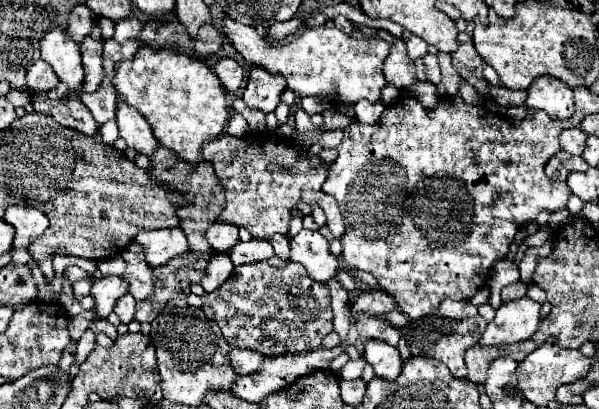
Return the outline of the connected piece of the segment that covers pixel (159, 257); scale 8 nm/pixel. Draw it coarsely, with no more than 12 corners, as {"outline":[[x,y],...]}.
{"outline":[[180,228],[142,230],[136,238],[150,266],[186,254]]}

